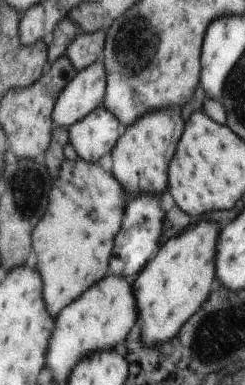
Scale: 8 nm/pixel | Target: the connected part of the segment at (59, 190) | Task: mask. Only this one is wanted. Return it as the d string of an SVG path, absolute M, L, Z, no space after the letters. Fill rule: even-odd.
M77 157L77 158L75 158L75 159L74 159L74 160L68 160L68 159L65 159L65 158L64 158L64 159L63 159L63 161L61 161L61 165L59 165L59 172L58 172L58 175L57 175L57 178L56 178L56 179L55 179L55 180L56 180L56 183L55 183L55 185L53 185L53 189L52 189L52 193L49 193L49 205L48 205L48 209L47 209L47 211L45 211L45 212L44 212L44 215L43 215L43 216L41 216L41 219L40 219L40 221L39 221L39 223L37 223L37 224L36 224L36 229L35 229L35 231L34 231L34 232L33 232L33 233L32 233L32 239L33 239L33 251L34 251L34 257L33 257L33 259L32 259L32 265L33 265L33 266L34 266L34 267L35 267L35 269L37 269L37 273L41 273L41 285L45 285L45 289L43 289L43 293L45 293L45 297L43 297L43 299L44 299L44 305L45 305L45 309L47 309L47 310L48 310L48 311L49 311L49 315L51 315L51 317L55 317L55 315L57 315L57 314L58 314L58 313L59 313L59 312L60 312L60 311L61 311L61 309L63 309L63 307L65 307L65 306L66 306L66 305L69 305L69 303L71 303L71 301L75 301L75 300L77 300L77 297L80 297L80 296L81 296L81 293L84 293L84 292L85 292L85 291L87 291L87 289L89 289L89 287L91 287L91 285L95 285L95 283L97 283L97 281L99 281L99 279L101 279L101 277L103 277L103 275L105 275L105 273L107 273L107 257L109 257L109 253L112 253L112 251L111 251L111 247L113 247L113 237L115 237L115 233L117 233L117 231L119 231L119 221L121 221L121 213L123 213L123 211L121 211L121 205L119 205L119 203L123 203L123 193L121 193L121 187L119 187L119 183L117 183L117 181L115 181L115 179L113 179L113 177L111 177L111 175L109 175L109 173L110 173L110 171L105 171L105 169L103 169L103 167L101 167L101 163L95 163L95 161L93 161L93 163L89 163L89 161L83 161L83 159L79 159L79 157ZM61 203L69 203L69 205L67 205L67 207L65 207L65 209L67 209L67 211L65 211L65 213L69 213L69 215L67 215L67 219L69 219L69 221L65 221L65 233L63 233L63 231L61 231Z

